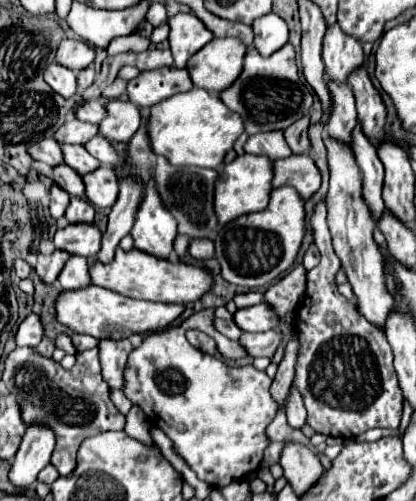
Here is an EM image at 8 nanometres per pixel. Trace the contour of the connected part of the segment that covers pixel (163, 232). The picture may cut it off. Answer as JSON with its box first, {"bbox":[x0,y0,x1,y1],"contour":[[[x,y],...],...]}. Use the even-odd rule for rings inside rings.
{"bbox":[130,179,178,259],"contour":[[[150,179],[150,187],[146,187],[146,199],[142,199],[130,231],[134,247],[166,259],[172,251],[176,233],[178,225],[174,223],[170,211],[162,207],[162,199],[158,199],[158,191],[154,191],[154,179]]]}

